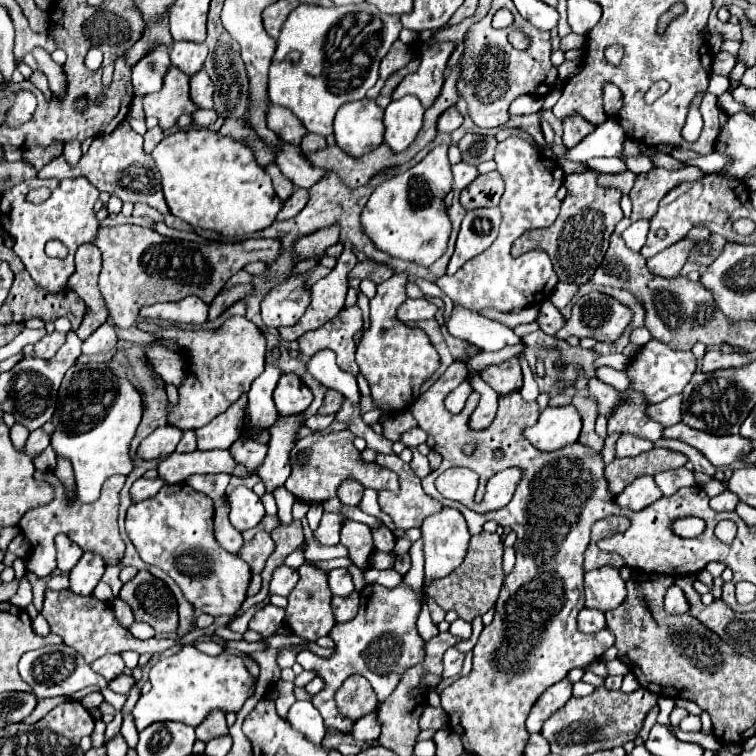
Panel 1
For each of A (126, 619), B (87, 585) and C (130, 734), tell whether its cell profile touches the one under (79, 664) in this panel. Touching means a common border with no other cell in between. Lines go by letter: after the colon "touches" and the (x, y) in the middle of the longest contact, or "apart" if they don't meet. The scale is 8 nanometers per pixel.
A: apart
B: apart
C: touches (122, 723)

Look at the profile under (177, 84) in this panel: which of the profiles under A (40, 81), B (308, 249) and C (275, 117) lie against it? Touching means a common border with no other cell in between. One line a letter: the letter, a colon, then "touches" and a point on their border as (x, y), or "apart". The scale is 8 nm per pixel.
A: apart
B: apart
C: apart

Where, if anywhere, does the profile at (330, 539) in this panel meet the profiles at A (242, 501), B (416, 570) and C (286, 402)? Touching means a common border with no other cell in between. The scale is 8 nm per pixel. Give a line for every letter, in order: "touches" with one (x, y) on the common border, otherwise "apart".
A: apart
B: apart
C: apart

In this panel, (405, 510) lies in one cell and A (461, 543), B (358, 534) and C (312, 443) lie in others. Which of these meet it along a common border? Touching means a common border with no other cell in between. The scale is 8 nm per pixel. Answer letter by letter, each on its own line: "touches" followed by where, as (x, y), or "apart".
A: touches (430, 515)
B: apart
C: touches (393, 472)

